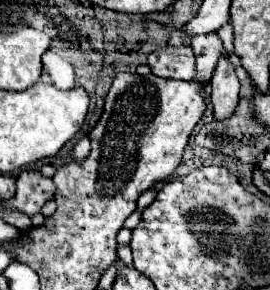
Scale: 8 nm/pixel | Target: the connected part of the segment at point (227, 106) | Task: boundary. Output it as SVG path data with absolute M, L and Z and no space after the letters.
M224 55L220 57L220 61L216 65L210 87L212 87L210 101L212 101L212 107L214 107L212 109L214 119L218 119L218 121L228 119L234 113L234 109L238 107L240 81L238 81L238 77L234 73L234 67L226 61Z

